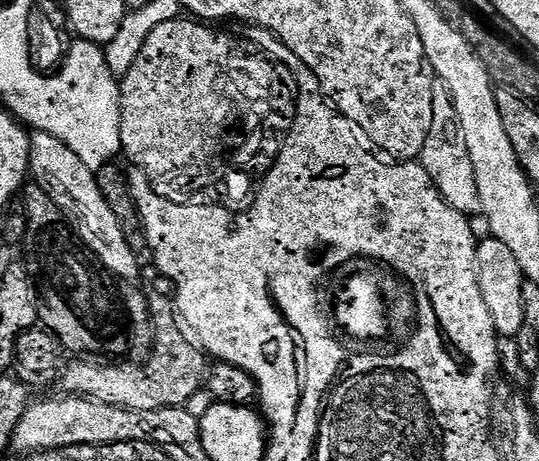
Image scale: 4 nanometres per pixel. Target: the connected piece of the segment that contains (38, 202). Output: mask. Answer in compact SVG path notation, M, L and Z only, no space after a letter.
M25 183L23 196L28 229L22 241L22 260L28 265L28 273L35 280L42 301L39 323L54 333L69 353L95 354L100 358L127 357L130 325L112 273L80 240L63 210L40 184Z

